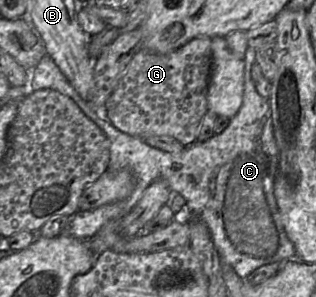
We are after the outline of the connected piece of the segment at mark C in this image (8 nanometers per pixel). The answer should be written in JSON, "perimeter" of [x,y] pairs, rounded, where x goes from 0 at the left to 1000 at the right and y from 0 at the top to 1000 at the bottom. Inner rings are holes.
{"perimeter":[[[782,155],[772,209],[766,354],[725,421],[652,475],[620,475],[570,512],[541,515],[370,434],[332,391],[332,360],[304,367],[263,337],[168,199],[155,185],[136,189],[92,256],[98,306],[168,300],[225,330],[342,465],[342,569],[405,569],[424,593],[424,633],[408,663],[301,704],[244,710],[215,768],[193,788],[218,788],[244,805],[291,801],[339,747],[383,741],[484,609],[516,603],[544,643],[582,663],[604,727],[655,761],[699,882],[728,892],[756,933],[778,936],[839,889],[940,872],[930,822],[899,774],[867,663],[883,505],[864,444],[851,337],[813,310],[794,263],[794,222],[810,209],[804,158]]]}

